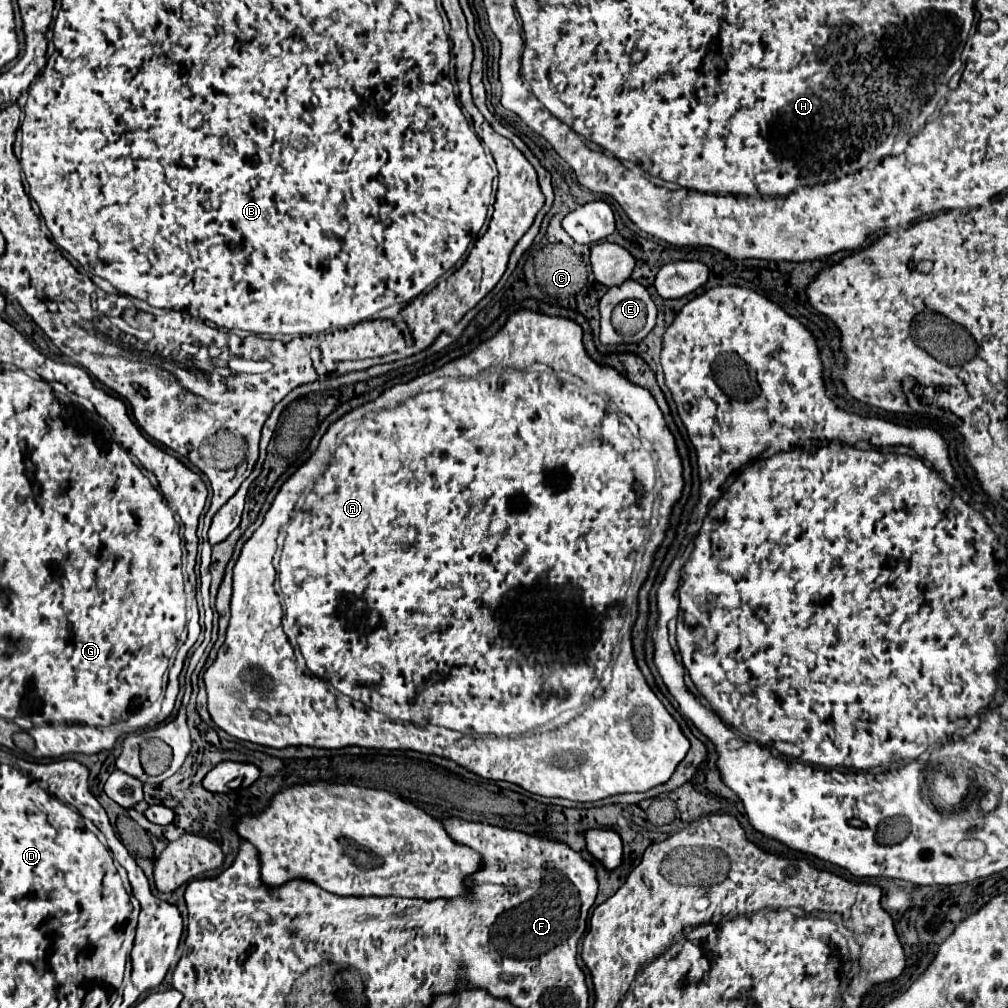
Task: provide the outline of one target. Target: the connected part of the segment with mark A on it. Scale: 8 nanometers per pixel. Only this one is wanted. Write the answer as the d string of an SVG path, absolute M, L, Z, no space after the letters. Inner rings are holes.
M520 310L508 318L506 326L492 340L480 344L464 358L452 360L450 364L420 375L410 382L397 384L376 400L354 409L334 422L322 436L320 446L312 454L312 458L284 482L270 510L266 512L262 526L242 546L240 558L234 566L234 594L230 602L232 618L228 624L226 640L218 650L218 660L204 674L204 682L208 688L208 712L214 724L238 740L248 740L268 748L366 746L384 750L418 750L422 754L448 758L482 778L518 782L518 786L532 794L556 796L572 802L596 802L624 792L646 792L658 784L664 784L672 776L680 760L686 756L690 742L682 734L678 722L666 712L664 704L646 684L642 672L636 666L636 660L618 658L618 654L624 630L628 630L632 642L632 626L622 626L622 622L626 610L624 596L630 586L636 552L642 548L642 544L643 555L645 550L652 552L658 548L668 526L670 510L682 494L682 462L676 450L674 436L668 430L662 410L650 392L634 386L632 382L626 382L626 378L622 378L612 368L610 376L600 376L600 368L608 366L598 366L588 358L582 344L582 328L576 322ZM657 470L664 482L660 490L658 528L650 534L648 542L644 543L654 504L652 490ZM296 500L304 500L300 510L294 508ZM626 506L628 510L632 510L624 516ZM280 530L285 532L286 538L282 558L276 569L272 566L272 556L277 551L276 538ZM282 608L283 616L285 615L296 636L296 647L283 630ZM328 682L342 694L334 694L334 688ZM348 696L366 702L370 708L384 712L392 720L382 718L374 710L356 708Z

